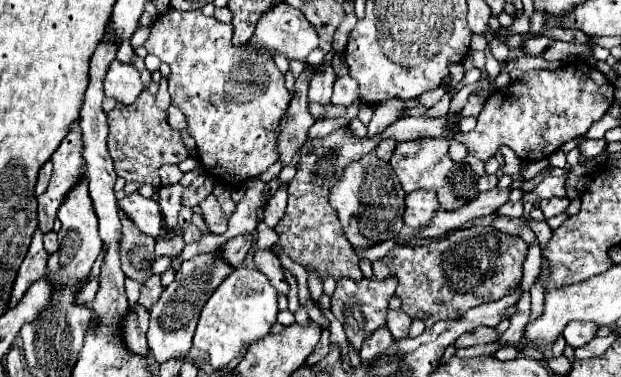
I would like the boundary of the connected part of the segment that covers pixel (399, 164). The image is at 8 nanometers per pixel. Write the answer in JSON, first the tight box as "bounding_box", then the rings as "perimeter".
{"bounding_box":[390,139,478,211],"perimeter":[[[420,139],[420,141],[404,141],[398,143],[394,149],[394,155],[390,159],[392,169],[396,171],[400,185],[406,193],[412,193],[416,189],[432,189],[436,191],[438,203],[442,209],[456,211],[478,197],[476,181],[478,175],[470,169],[464,161],[452,161],[448,153],[448,141],[446,139]]]}

